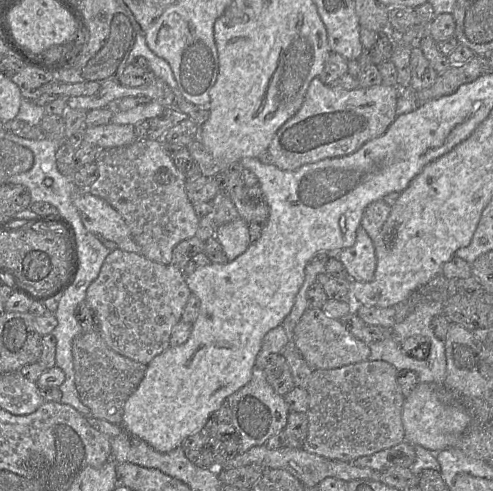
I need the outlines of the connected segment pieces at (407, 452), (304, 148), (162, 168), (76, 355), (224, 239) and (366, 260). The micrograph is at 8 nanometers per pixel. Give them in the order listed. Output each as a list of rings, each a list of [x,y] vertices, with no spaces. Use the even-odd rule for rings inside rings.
[[[403,441],[375,454],[359,457],[350,463],[356,467],[370,468],[382,472],[392,466],[410,468],[415,461],[415,457],[413,445]]]
[[[314,78],[298,112],[275,134],[268,151],[275,166],[294,171],[326,158],[352,154],[366,142],[383,135],[395,120],[399,87],[382,84],[353,90],[334,88]]]
[[[136,139],[129,145],[100,149],[95,163],[98,177],[88,189],[82,191],[104,199],[120,213],[134,241],[140,246],[141,255],[160,264],[170,264],[176,245],[196,235],[199,219],[186,194],[187,179],[174,165],[165,143],[162,140]]]
[[[98,330],[82,332],[72,343],[75,385],[81,402],[95,418],[121,426],[124,405],[145,376],[147,365],[110,349]]]
[[[242,218],[221,225],[214,236],[221,244],[229,261],[243,254],[251,244],[248,224]]]
[[[362,226],[357,229],[354,245],[342,249],[338,253],[338,260],[345,266],[351,280],[373,280],[377,264],[374,241]]]

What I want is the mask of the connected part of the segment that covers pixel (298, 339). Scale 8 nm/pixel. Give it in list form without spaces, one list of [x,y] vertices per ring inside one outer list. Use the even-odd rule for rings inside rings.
[[[309,307],[294,328],[293,346],[301,354],[310,368],[335,369],[349,364],[367,361],[370,348],[363,341],[353,336],[340,320],[331,318],[322,309]]]

